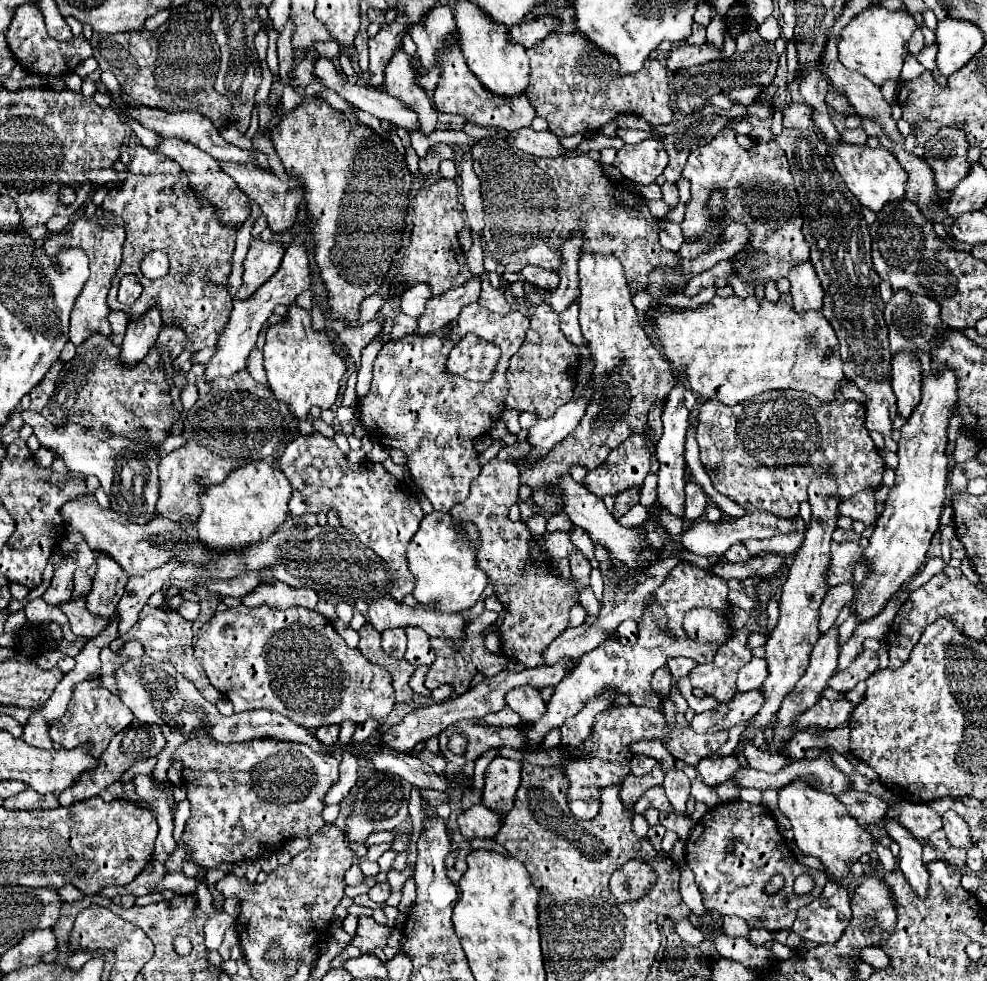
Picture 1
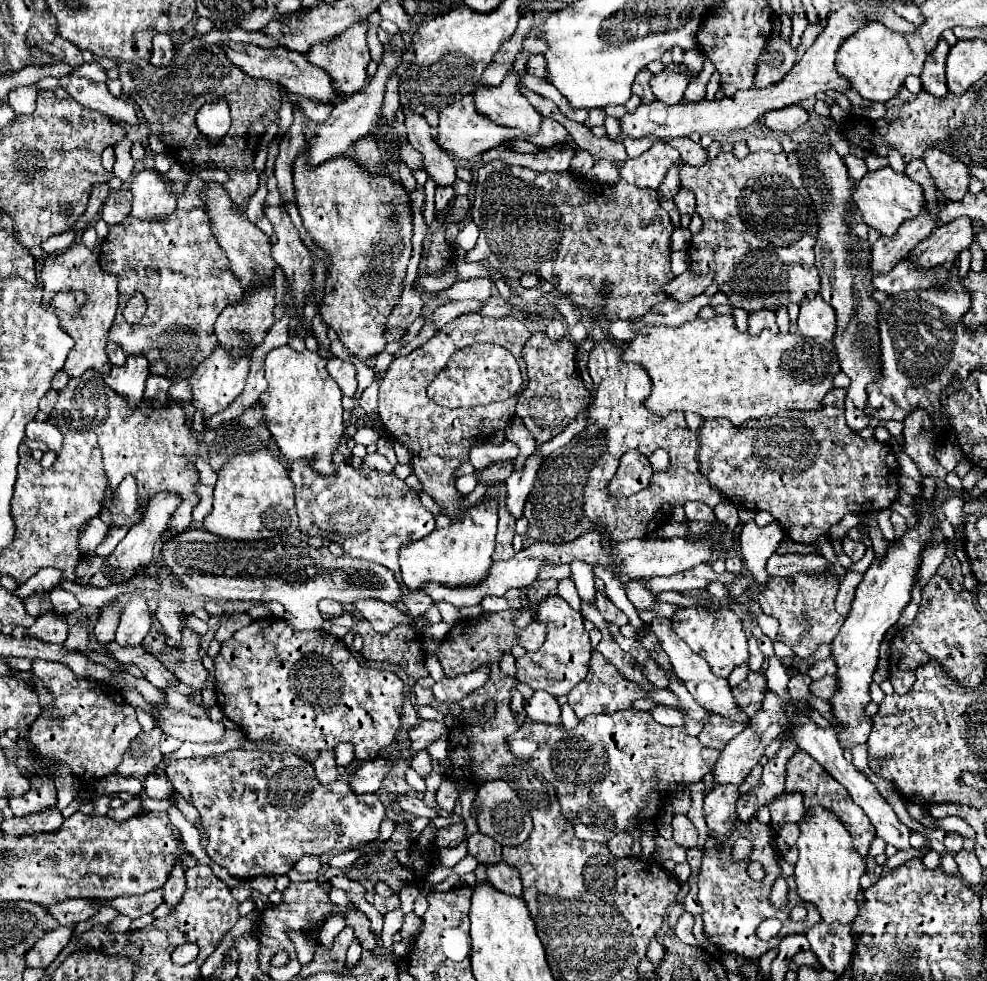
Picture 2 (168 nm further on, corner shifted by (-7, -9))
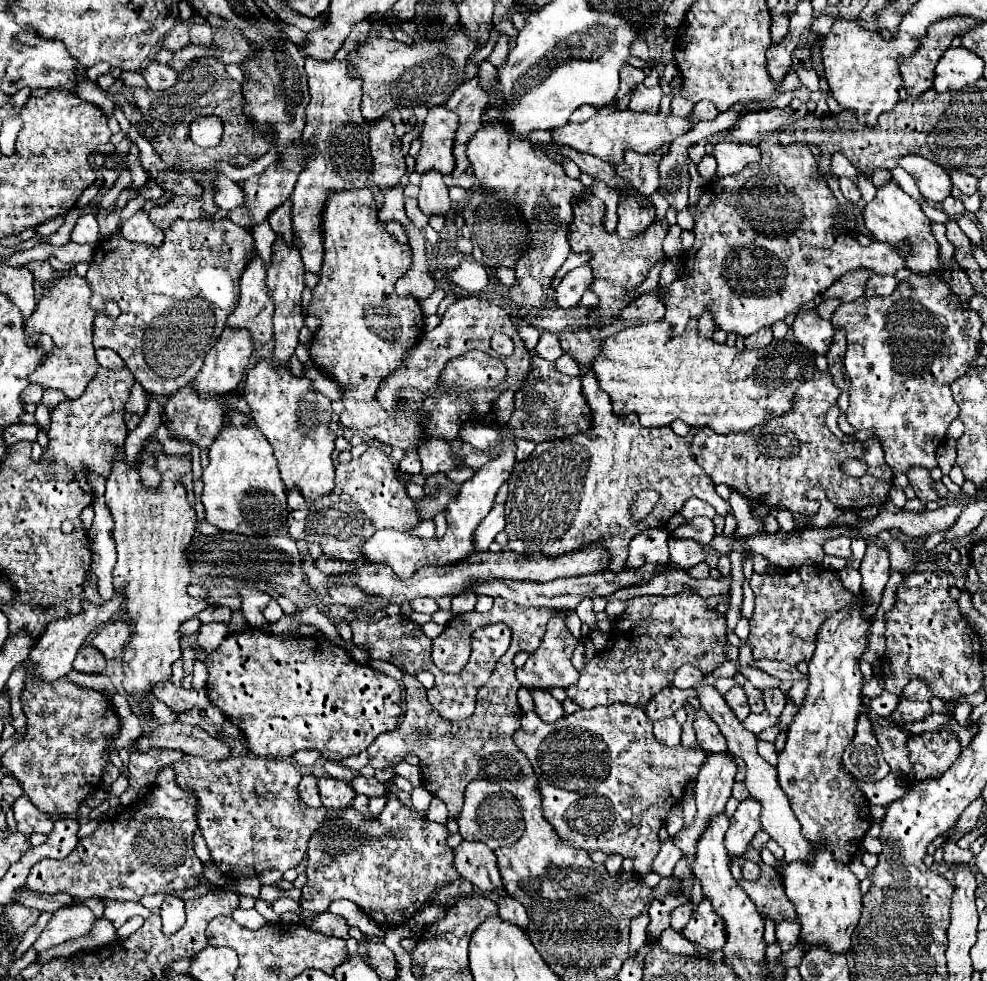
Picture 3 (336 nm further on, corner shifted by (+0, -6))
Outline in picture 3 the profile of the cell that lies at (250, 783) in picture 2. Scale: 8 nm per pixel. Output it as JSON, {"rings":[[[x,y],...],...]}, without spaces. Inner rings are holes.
{"rings":[[[184,755],[182,761],[176,761],[170,767],[178,773],[178,785],[194,793],[198,801],[198,827],[210,849],[214,865],[226,877],[240,879],[266,869],[278,869],[284,873],[286,869],[296,867],[306,855],[310,837],[326,825],[326,819],[342,815],[342,809],[326,809],[324,805],[314,809],[302,805],[302,799],[298,797],[300,771],[290,761],[274,757],[264,759],[256,755],[230,755],[220,761],[206,761],[196,755]]]}

